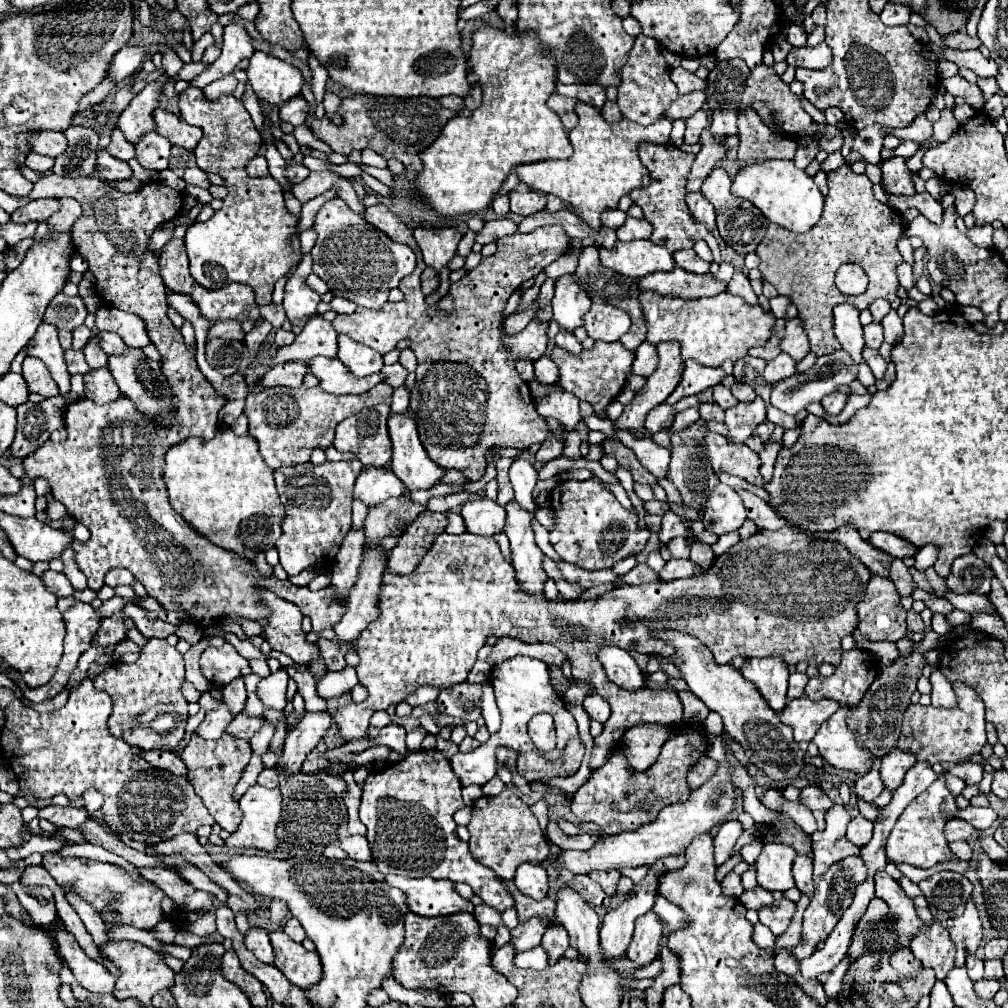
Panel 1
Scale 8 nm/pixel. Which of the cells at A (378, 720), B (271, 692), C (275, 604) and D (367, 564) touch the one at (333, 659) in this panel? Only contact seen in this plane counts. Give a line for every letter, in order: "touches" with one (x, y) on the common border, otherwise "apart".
A: apart
B: apart
C: touches (318, 650)
D: touches (340, 643)

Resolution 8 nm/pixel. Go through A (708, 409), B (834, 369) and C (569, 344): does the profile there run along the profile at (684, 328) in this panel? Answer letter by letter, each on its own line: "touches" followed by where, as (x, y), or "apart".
A: apart
B: apart
C: apart

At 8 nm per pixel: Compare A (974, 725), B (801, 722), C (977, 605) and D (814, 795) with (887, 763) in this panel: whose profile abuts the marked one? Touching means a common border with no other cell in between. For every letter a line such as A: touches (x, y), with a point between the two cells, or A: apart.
A: touches (907, 752)
B: apart
C: apart
D: apart

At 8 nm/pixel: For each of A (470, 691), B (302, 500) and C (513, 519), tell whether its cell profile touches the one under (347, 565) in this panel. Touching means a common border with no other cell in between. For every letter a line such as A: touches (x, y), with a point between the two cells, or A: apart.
A: apart
B: touches (340, 546)
C: apart

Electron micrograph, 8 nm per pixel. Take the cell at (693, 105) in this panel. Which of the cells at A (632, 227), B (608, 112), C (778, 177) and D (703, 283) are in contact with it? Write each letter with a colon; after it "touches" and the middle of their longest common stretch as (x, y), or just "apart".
A: apart
B: apart
C: apart
D: apart

